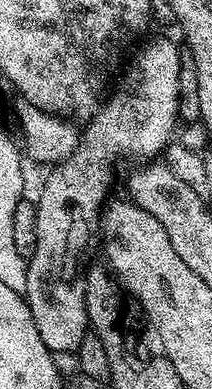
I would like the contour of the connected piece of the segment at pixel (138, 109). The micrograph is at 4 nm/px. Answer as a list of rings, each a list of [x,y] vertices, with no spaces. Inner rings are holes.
[[[162,37],[154,41],[134,62],[126,73],[126,78],[118,85],[114,94],[105,98],[98,112],[90,118],[81,134],[76,151],[68,155],[68,159],[58,162],[49,170],[42,190],[36,196],[36,251],[28,259],[28,283],[26,284],[26,306],[32,311],[32,319],[36,319],[36,331],[40,331],[40,339],[55,355],[73,354],[80,347],[88,332],[86,319],[86,286],[80,276],[83,268],[82,256],[89,249],[99,248],[100,230],[104,206],[111,196],[110,184],[114,181],[114,160],[117,157],[131,157],[134,163],[142,163],[163,152],[170,145],[174,136],[174,124],[179,124],[177,109],[177,91],[181,69],[180,49],[168,38]]]

